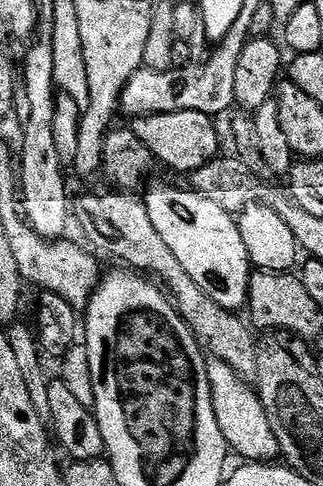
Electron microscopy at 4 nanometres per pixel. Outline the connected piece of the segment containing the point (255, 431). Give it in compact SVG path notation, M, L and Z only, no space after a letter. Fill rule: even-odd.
M211 358L207 362L209 384L213 394L213 408L217 414L217 424L221 426L221 434L225 438L228 449L235 452L242 459L252 463L272 463L276 461L281 450L281 438L274 434L269 424L268 415L265 414L263 403L260 402L259 393L251 388L244 377L238 376L225 362Z

